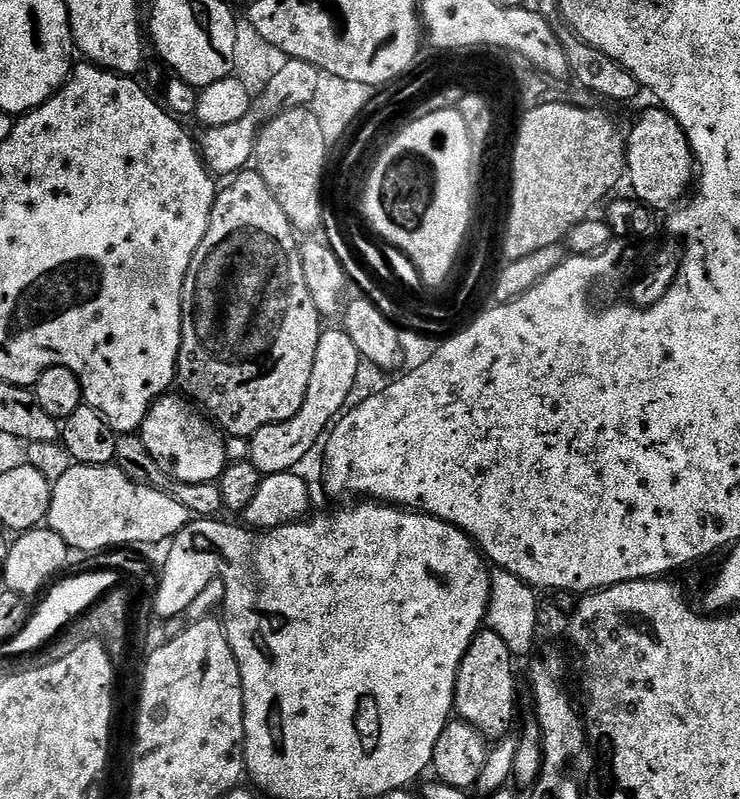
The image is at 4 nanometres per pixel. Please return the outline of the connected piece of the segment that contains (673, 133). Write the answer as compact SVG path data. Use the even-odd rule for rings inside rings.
M653 106L646 109L637 118L632 133L629 131L626 136L626 180L627 183L632 183L631 195L653 210L668 208L671 204L678 203L680 199L681 201L685 199L684 191L687 188L689 191L697 172L693 141L686 138L680 123L668 113L667 108Z

